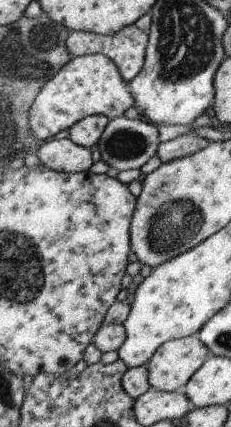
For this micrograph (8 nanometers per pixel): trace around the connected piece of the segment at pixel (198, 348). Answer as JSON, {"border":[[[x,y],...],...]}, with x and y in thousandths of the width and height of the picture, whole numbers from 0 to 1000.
{"border":[[[853,782],[710,801],[628,850],[649,906],[706,918],[784,916],[900,831]]]}

